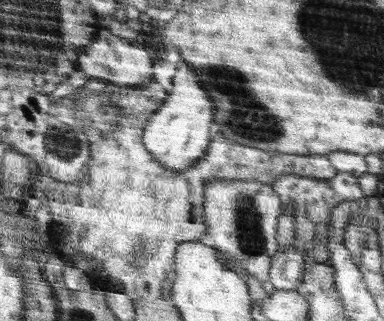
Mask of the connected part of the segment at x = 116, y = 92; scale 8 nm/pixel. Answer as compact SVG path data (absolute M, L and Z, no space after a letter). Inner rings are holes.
M92 80L92 86L84 90L84 98L76 94L75 101L63 98L58 106L51 106L48 111L54 118L58 118L66 125L86 129L91 140L92 158L83 170L83 176L79 178L80 184L92 184L94 190L66 190L68 192L68 208L66 208L66 194L52 190L52 204L50 204L50 184L40 184L40 180L34 180L32 194L38 198L43 207L49 208L54 222L66 226L65 246L56 246L60 255L66 259L66 264L74 261L83 251L86 255L92 255L99 263L93 264L91 270L95 281L101 282L107 290L124 292L132 300L155 300L159 296L167 294L168 278L175 271L178 262L179 244L188 241L203 240L207 234L205 223L206 189L208 178L210 180L228 178L228 180L261 180L268 184L274 184L284 175L294 173L303 177L317 178L320 180L333 179L340 174L331 158L323 154L284 154L284 152L268 152L260 148L248 148L240 146L238 142L232 142L224 136L214 138L209 148L210 154L190 170L170 170L165 164L158 162L152 151L145 146L145 126L164 108L168 102L170 93L162 84L154 81L146 86L136 86L132 92L132 86L118 86L108 80ZM130 259L138 259L139 270L131 271Z

